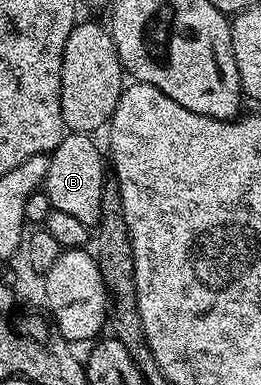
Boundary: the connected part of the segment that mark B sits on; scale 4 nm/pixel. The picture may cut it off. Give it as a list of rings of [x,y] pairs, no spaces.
[[[64,133],[61,144],[52,150],[47,164],[47,181],[45,191],[50,209],[66,212],[76,220],[81,220],[88,228],[99,225],[101,216],[101,196],[103,195],[103,162],[105,166],[105,154],[99,151],[96,139],[90,134]]]

